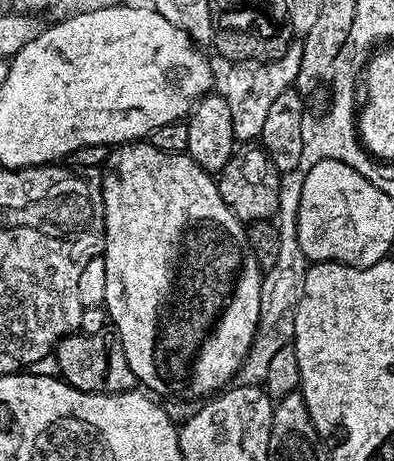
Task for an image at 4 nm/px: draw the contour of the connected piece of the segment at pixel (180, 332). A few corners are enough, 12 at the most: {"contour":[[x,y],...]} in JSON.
{"contour":[[102,166],[103,308],[137,382],[211,398],[262,270],[213,174]]}

